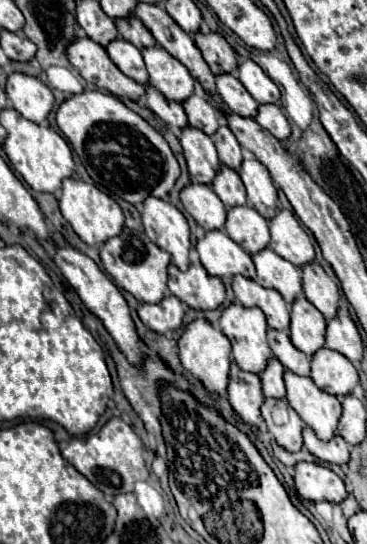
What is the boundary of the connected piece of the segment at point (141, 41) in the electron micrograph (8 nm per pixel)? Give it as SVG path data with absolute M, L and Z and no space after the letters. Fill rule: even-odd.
M128 17L128 19L116 19L116 27L122 39L126 39L128 43L132 43L138 49L146 49L146 47L154 47L156 39L152 37L152 33L142 25L142 21L138 17Z

